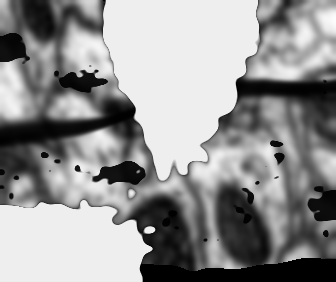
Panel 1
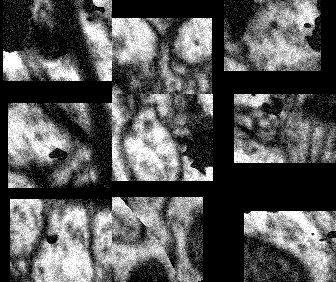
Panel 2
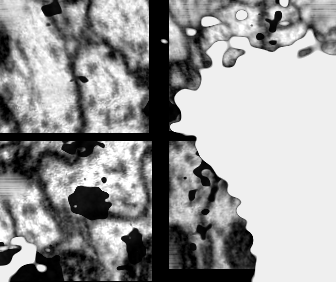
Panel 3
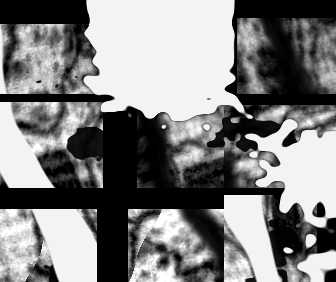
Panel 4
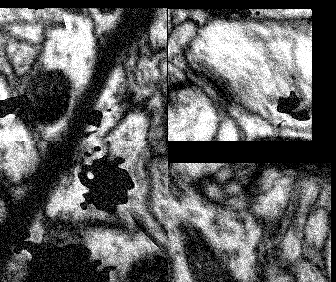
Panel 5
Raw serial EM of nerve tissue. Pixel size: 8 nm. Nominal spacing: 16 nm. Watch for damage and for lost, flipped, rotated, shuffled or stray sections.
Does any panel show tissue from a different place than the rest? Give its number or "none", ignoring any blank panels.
none

